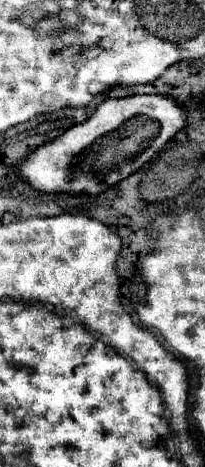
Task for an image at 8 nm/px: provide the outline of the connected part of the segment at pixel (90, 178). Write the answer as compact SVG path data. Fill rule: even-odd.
M170 95L106 99L88 121L30 153L20 165L20 175L42 193L98 195L148 163L186 125L186 117L188 111Z

